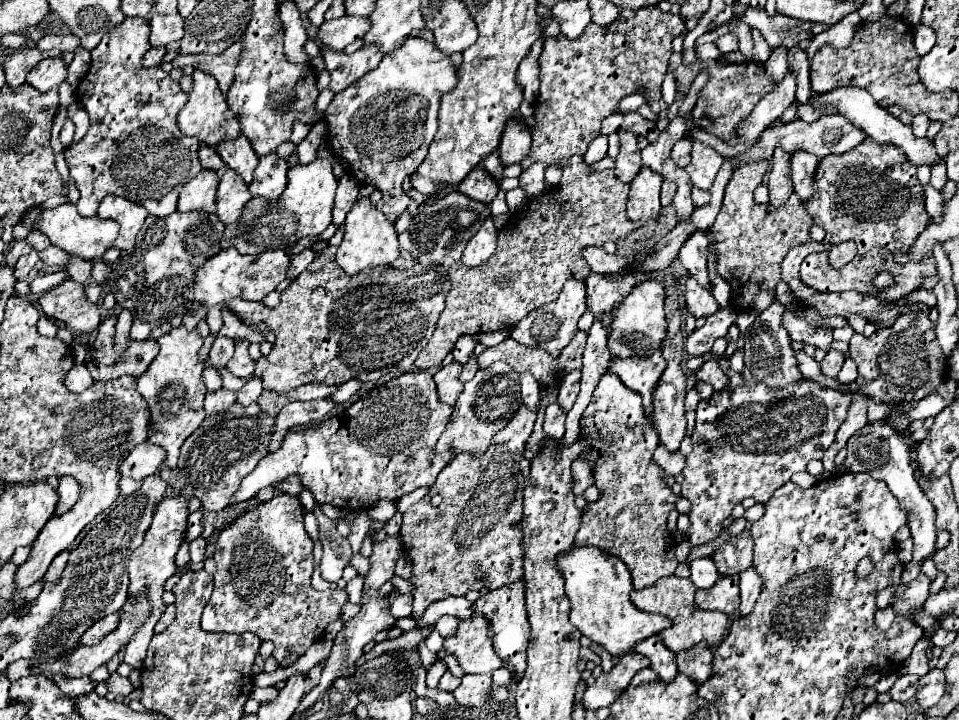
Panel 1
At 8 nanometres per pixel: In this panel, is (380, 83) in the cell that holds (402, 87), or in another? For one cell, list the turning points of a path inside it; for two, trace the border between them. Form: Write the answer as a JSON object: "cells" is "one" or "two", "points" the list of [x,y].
{"cells":"one","points":[[391,80]]}

